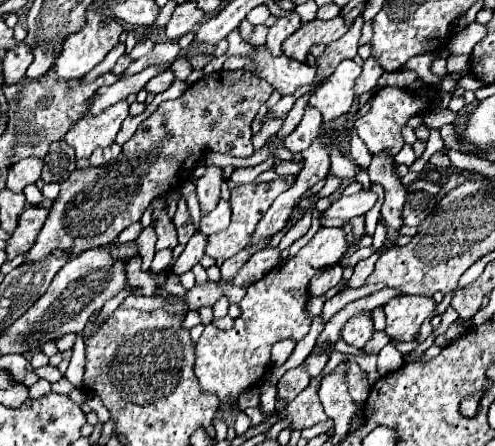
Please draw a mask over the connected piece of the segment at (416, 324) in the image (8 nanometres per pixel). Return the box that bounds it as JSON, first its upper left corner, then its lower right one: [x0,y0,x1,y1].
[385,296,437,342]

